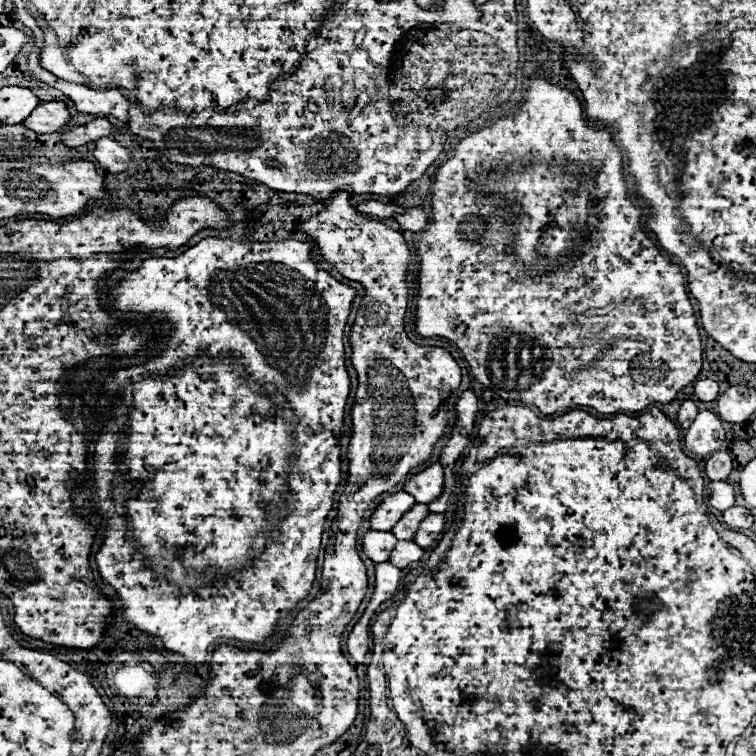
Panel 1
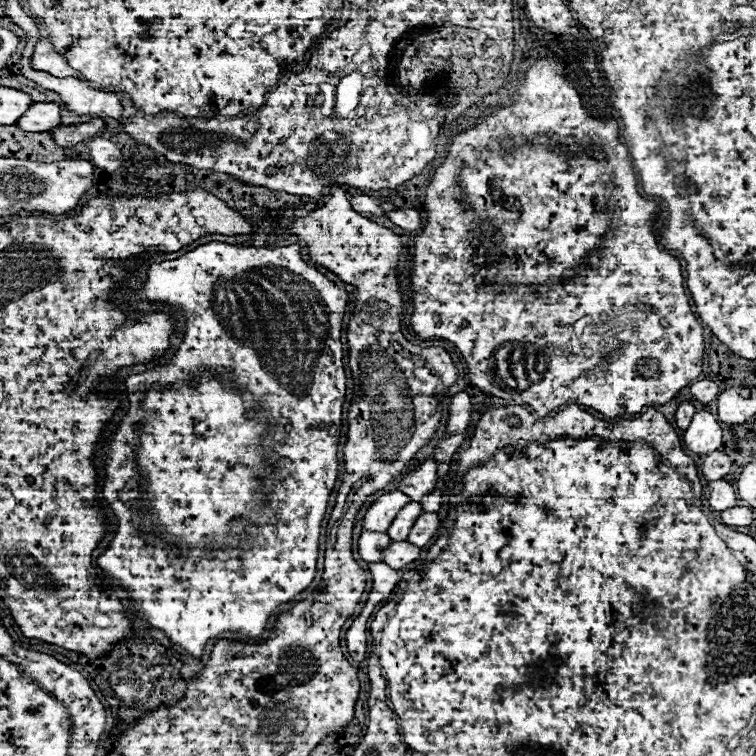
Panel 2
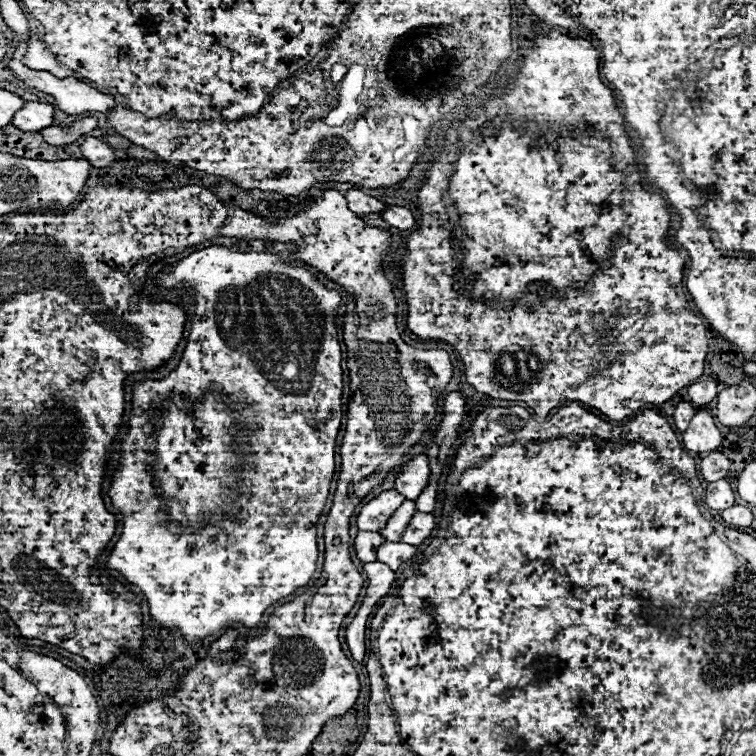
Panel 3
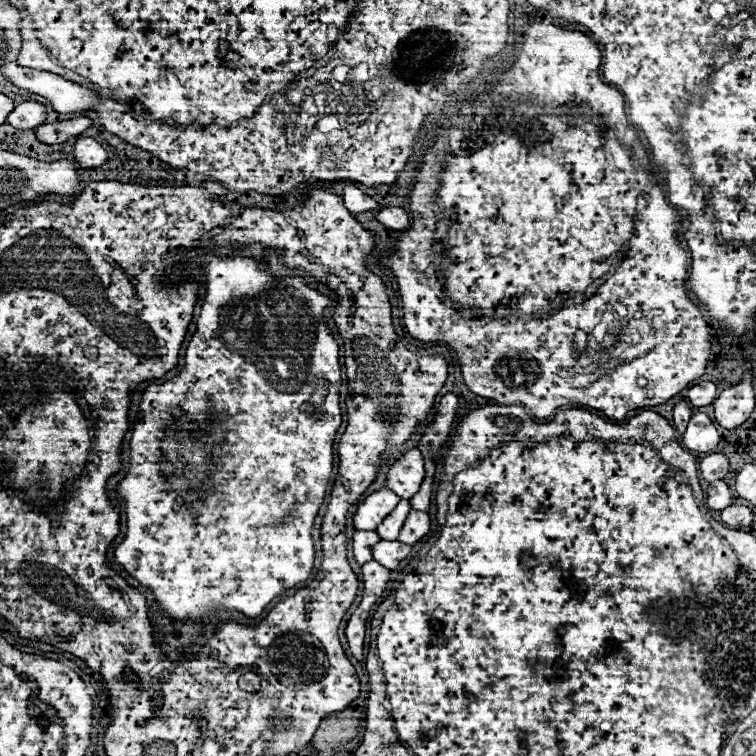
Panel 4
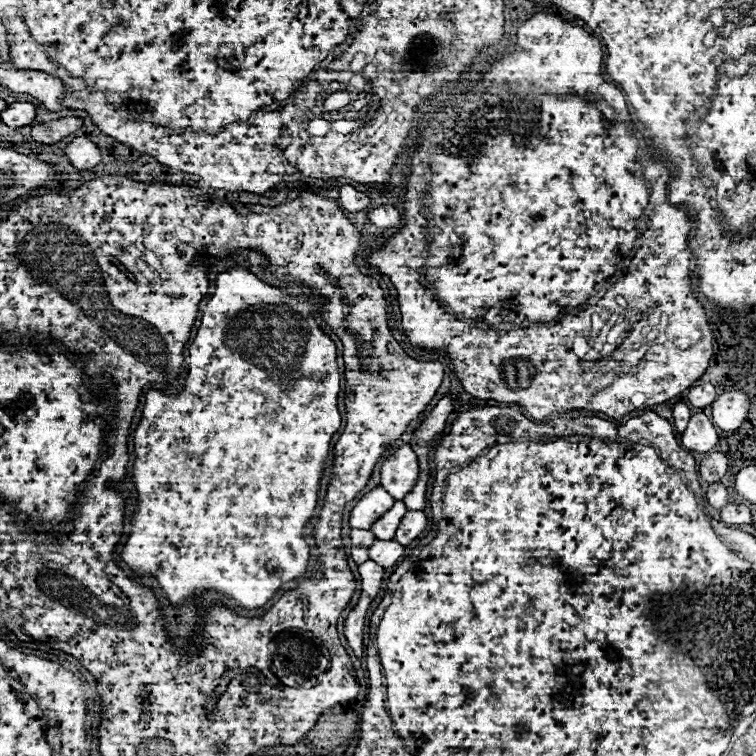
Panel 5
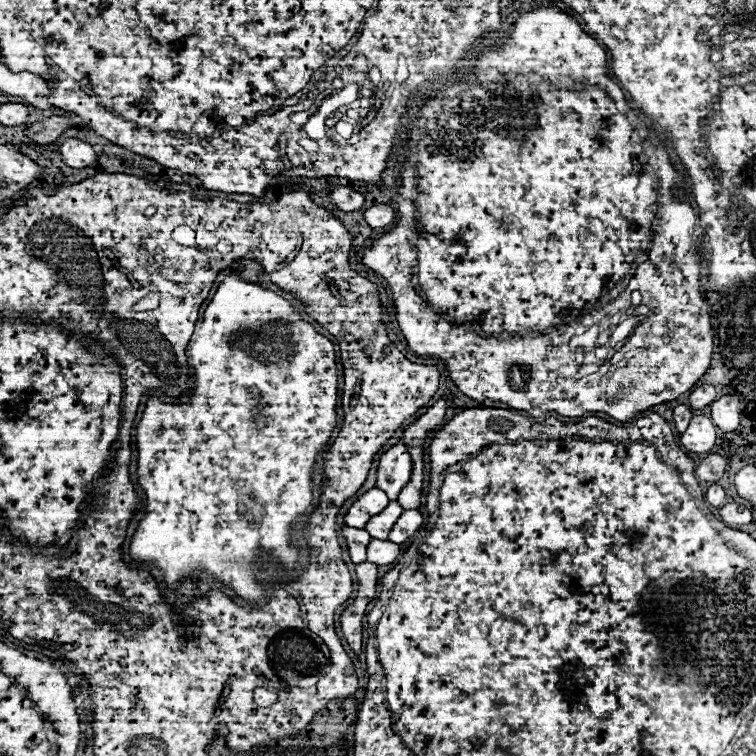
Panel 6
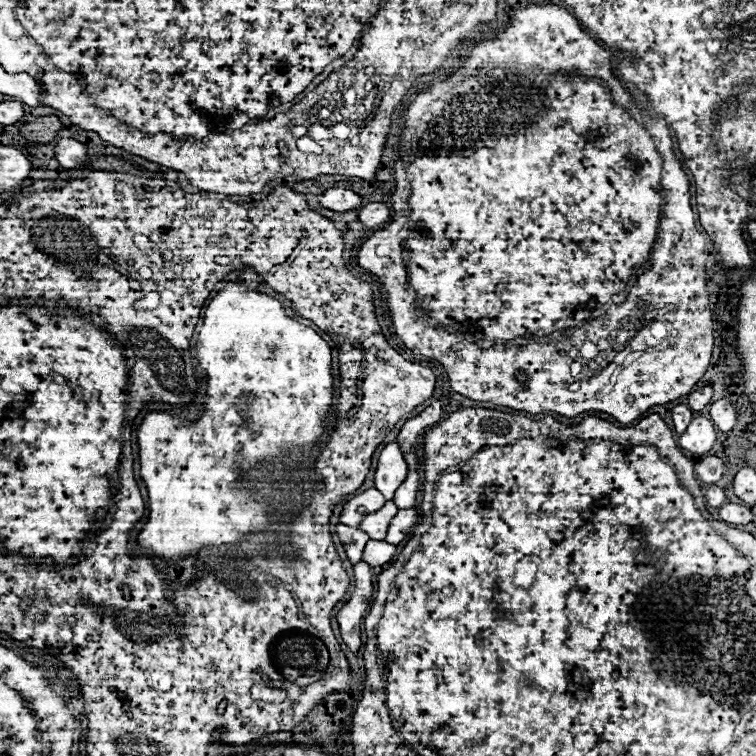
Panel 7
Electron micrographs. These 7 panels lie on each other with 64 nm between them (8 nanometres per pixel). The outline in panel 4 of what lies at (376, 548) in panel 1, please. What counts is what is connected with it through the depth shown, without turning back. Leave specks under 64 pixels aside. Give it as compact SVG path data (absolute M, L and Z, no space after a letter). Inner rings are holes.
M354 532L352 544L354 544L354 556L358 564L366 564L372 560L370 548L380 542L380 536L376 532Z

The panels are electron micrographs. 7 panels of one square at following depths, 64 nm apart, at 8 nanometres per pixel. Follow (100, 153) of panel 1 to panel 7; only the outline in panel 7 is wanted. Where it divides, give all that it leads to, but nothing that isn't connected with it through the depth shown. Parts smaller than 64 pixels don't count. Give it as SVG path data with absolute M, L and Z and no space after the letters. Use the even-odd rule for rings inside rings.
M60 138L60 142L54 148L58 162L66 168L66 170L76 170L82 168L88 162L88 148L74 140L74 138Z

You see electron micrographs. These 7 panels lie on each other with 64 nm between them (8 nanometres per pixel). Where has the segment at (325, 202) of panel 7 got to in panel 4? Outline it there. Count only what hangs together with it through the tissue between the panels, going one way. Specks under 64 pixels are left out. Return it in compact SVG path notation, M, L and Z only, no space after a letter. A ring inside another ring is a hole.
M346 186L342 198L344 198L346 208L348 208L352 214L360 214L360 212L368 212L368 210L378 210L378 208L380 208L378 202L376 202L372 196L364 194L364 192L358 190L356 186Z

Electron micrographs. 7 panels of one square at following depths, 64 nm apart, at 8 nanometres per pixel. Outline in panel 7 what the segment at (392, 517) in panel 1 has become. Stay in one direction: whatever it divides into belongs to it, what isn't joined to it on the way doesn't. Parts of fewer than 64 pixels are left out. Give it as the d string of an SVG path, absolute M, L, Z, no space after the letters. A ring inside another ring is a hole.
M370 488L366 492L354 496L344 506L344 510L340 514L340 522L346 524L346 526L352 526L352 528L358 528L360 522L364 520L364 516L368 516L372 512L378 512L384 504L386 504L386 498L376 488Z

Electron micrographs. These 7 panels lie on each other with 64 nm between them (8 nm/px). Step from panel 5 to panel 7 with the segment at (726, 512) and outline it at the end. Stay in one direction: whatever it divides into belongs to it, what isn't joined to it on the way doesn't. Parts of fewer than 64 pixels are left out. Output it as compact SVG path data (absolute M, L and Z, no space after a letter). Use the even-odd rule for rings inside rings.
M724 504L720 508L720 520L724 520L726 524L738 526L738 524L748 524L752 522L752 512L746 506L740 504Z

